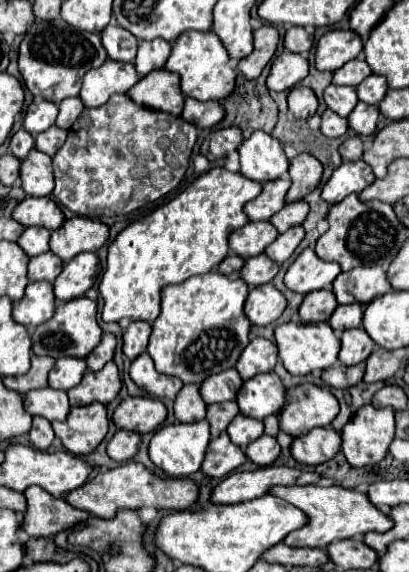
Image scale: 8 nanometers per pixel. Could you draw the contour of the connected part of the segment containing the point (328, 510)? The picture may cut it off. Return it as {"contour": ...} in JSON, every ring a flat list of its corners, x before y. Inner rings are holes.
{"contour":[[294,485,294,487,274,487,270,491,272,495,296,505,308,515,308,525,290,533,284,543,290,547,320,547,326,549,330,543,340,541,340,539,352,539,360,537,364,533,376,531,376,533,386,533,392,529,392,519,384,515,378,507,374,507,368,501,366,493,360,493,356,489,346,489,340,485,330,485,330,487,320,487,320,485]]}

